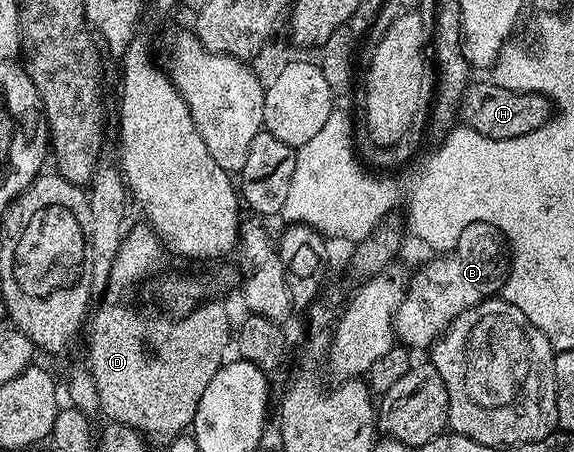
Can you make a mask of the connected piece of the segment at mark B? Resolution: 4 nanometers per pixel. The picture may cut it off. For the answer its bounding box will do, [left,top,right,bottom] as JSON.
[393,225,505,334]

